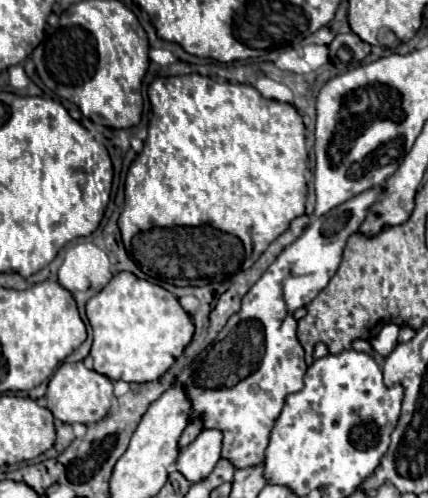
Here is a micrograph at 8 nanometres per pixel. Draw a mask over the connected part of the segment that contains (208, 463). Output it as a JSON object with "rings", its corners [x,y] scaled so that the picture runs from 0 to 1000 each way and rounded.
{"rings":[[[502,859],[474,863],[418,916],[414,944],[442,964],[460,968],[488,956],[516,920],[521,867]]]}

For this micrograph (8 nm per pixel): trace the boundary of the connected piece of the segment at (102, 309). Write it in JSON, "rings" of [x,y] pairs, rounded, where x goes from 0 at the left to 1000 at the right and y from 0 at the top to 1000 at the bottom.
{"rings":[[[278,546],[259,558],[259,566],[222,590],[203,606],[203,639],[217,659],[217,743],[269,763],[292,763],[292,767],[357,767],[376,759],[390,739],[428,711],[432,695],[451,679],[451,643],[446,635],[423,618],[418,602],[390,586],[386,578],[353,570],[343,562],[320,558],[306,546]]]}

